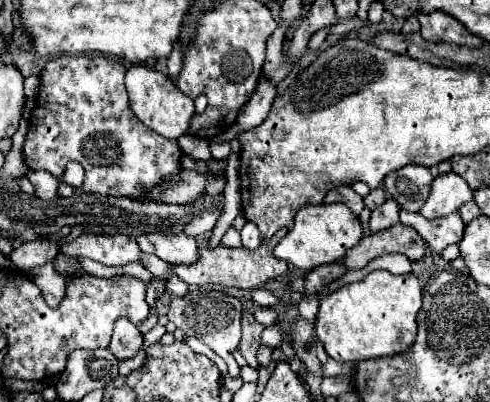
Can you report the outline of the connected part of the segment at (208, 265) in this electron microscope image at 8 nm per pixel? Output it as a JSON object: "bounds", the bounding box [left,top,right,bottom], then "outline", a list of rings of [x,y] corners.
{"bounds":[174,229,286,289],"outline":[[[280,229],[272,239],[262,241],[258,249],[248,251],[244,247],[230,249],[224,245],[218,245],[214,249],[202,249],[200,259],[194,265],[174,265],[174,273],[186,281],[188,285],[226,285],[226,287],[236,287],[236,289],[256,289],[260,285],[266,285],[268,281],[274,281],[286,273],[286,261],[280,261],[274,257],[272,249],[282,241],[286,235],[286,229]]]}

